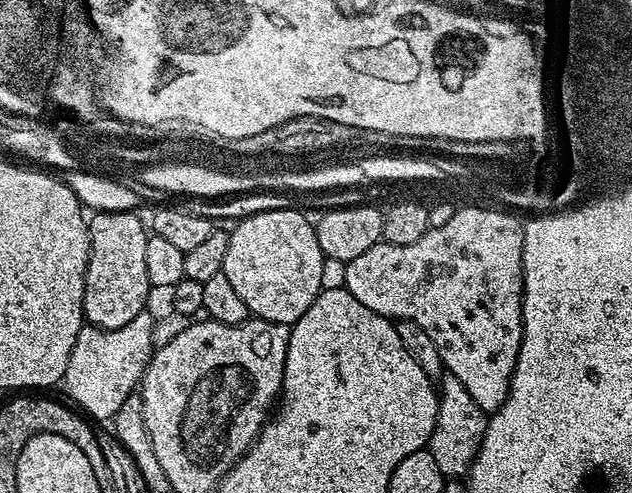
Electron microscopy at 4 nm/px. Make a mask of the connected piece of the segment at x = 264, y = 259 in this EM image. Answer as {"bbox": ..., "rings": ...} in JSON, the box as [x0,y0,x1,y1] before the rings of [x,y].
{"bbox":[222,208,325,326],"rings":[[[283,208],[248,215],[235,226],[238,227],[229,231],[228,252],[224,256],[222,274],[228,276],[232,289],[240,296],[240,300],[244,300],[253,317],[293,326],[296,320],[300,320],[300,316],[304,316],[304,312],[308,312],[312,300],[316,300],[316,296],[323,291],[321,273],[325,257],[314,231],[315,223],[309,222],[298,210]]]}

